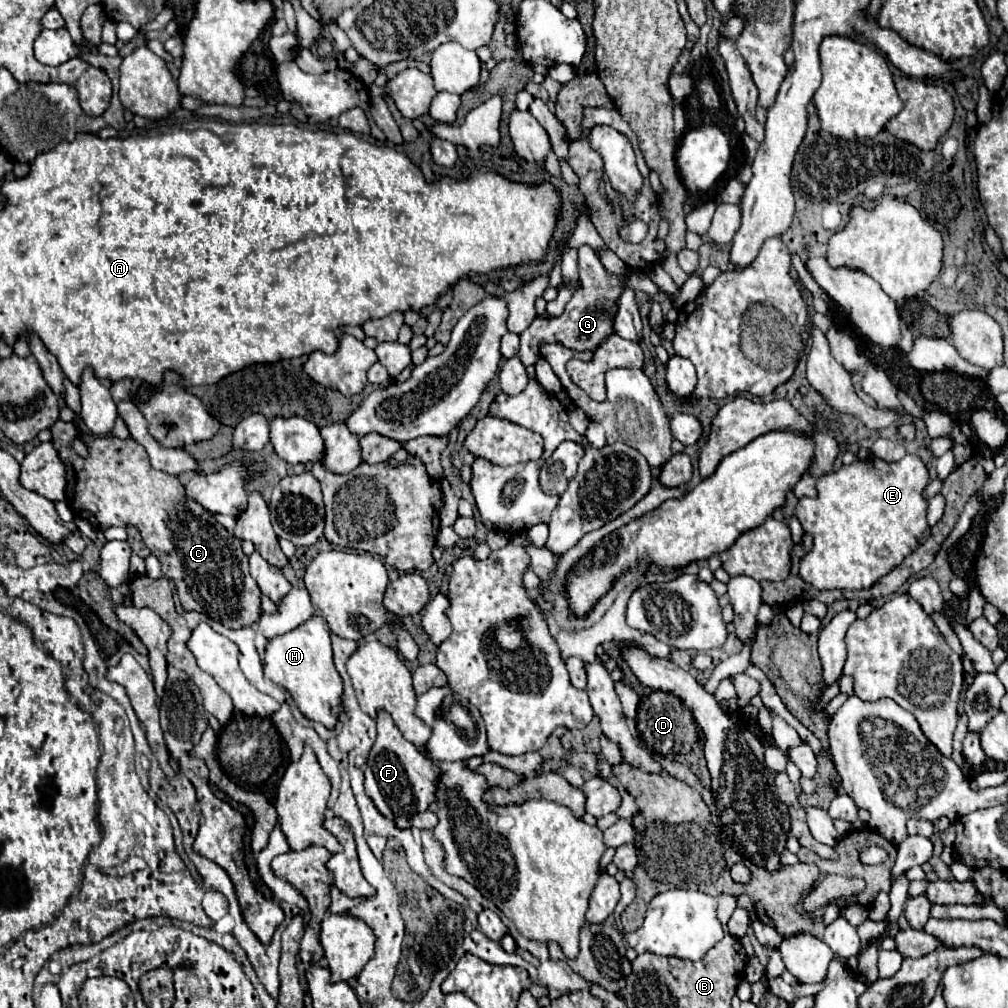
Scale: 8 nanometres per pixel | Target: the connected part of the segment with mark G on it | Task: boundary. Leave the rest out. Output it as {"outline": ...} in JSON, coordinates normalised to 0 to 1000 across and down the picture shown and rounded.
{"outline":[[[584,243],[574,245],[574,279],[576,285],[568,291],[566,299],[563,301],[561,309],[553,316],[543,316],[543,314],[533,314],[519,330],[517,330],[517,344],[515,344],[515,354],[519,362],[531,362],[535,356],[535,342],[545,340],[545,338],[557,338],[561,344],[570,346],[570,348],[580,348],[586,346],[590,348],[592,342],[608,328],[608,311],[612,309],[612,295],[616,291],[614,279],[610,273],[604,273],[590,249]]]}

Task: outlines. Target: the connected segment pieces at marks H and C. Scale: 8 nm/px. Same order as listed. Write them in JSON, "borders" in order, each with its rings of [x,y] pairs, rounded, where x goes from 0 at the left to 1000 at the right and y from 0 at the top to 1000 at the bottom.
{"borders":[[[[316,608],[289,628],[267,634],[261,664],[265,674],[289,688],[293,699],[307,715],[314,715],[324,723],[334,719],[340,705],[340,674],[330,660],[328,628]]],[[[59,416],[51,422],[51,428],[53,428],[53,441],[66,463],[66,497],[72,503],[74,511],[84,513],[96,525],[98,523],[106,525],[110,521],[136,523],[148,547],[158,555],[162,570],[174,576],[176,590],[184,606],[203,608],[211,616],[217,616],[227,624],[249,622],[251,618],[257,616],[259,586],[247,568],[247,557],[245,551],[239,547],[239,537],[235,537],[235,533],[231,533],[223,523],[219,523],[209,509],[199,505],[199,501],[184,493],[182,481],[178,479],[176,473],[168,473],[166,469],[152,465],[144,443],[140,443],[132,436],[120,438],[118,434],[110,434],[110,432],[106,434],[84,432],[84,439],[88,443],[88,455],[82,455],[74,451],[70,445],[70,438],[78,430],[78,424],[74,420],[63,420]]]]}

